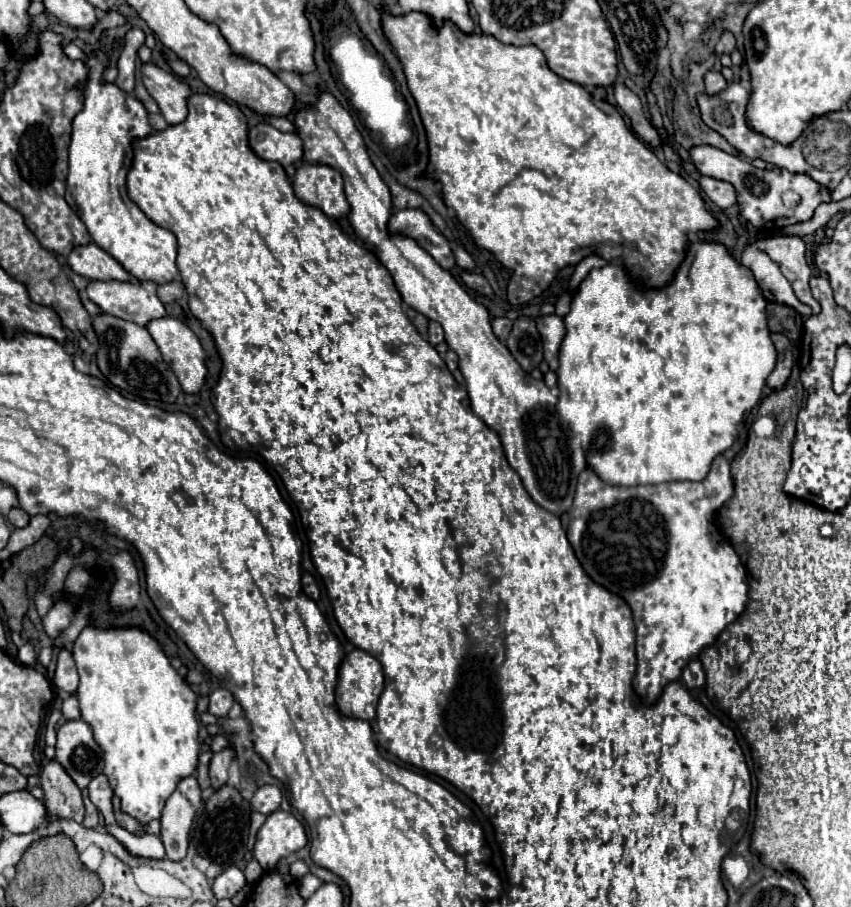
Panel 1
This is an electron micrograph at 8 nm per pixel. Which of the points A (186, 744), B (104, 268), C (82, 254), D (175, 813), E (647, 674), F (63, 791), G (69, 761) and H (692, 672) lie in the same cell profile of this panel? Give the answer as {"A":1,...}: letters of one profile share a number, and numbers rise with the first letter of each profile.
{"A":1,"B":2,"C":2,"D":3,"E":4,"F":5,"G":6,"H":7}

